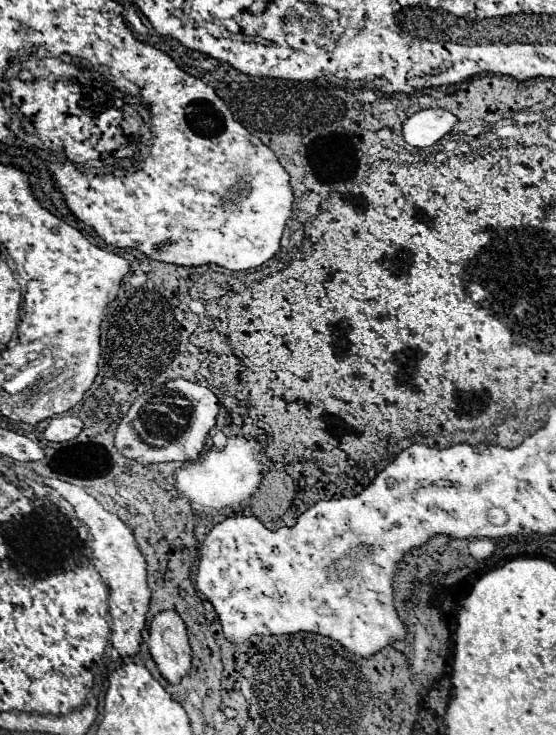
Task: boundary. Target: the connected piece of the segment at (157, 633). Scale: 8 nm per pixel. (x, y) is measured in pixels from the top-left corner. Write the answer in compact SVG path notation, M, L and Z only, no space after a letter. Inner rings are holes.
M162 610L150 624L148 648L160 674L176 684L190 670L190 644L184 620L176 610Z

